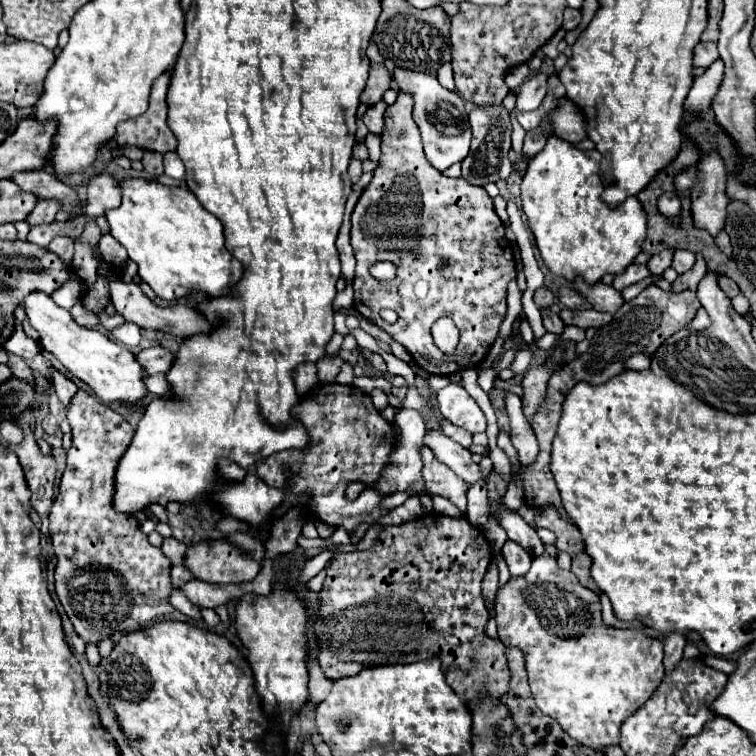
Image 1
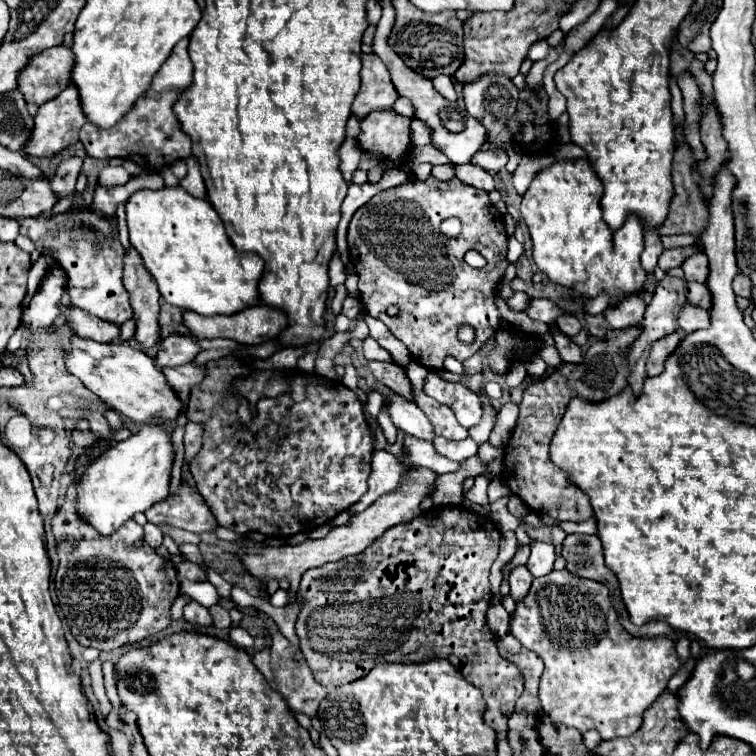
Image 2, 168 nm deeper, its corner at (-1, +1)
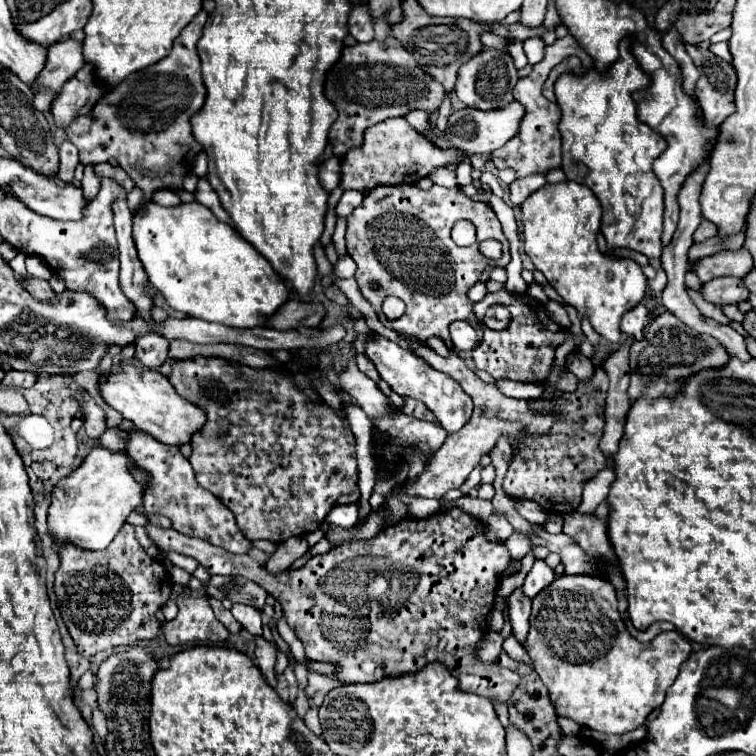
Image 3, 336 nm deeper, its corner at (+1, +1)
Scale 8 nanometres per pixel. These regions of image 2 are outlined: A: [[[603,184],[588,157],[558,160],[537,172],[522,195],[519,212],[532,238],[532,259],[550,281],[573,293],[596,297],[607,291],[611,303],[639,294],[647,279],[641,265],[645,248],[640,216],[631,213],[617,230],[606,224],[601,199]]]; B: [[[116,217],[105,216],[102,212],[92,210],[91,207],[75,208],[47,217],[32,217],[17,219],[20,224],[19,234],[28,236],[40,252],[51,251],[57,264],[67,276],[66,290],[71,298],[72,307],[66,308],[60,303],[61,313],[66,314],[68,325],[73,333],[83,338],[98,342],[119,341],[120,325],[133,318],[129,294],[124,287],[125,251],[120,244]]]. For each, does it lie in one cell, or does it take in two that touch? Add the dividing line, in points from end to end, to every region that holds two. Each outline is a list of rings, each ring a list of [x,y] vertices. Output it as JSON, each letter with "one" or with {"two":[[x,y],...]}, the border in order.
{"A":"one","B":{"two":[[72,305],[91,315],[119,325]]}}

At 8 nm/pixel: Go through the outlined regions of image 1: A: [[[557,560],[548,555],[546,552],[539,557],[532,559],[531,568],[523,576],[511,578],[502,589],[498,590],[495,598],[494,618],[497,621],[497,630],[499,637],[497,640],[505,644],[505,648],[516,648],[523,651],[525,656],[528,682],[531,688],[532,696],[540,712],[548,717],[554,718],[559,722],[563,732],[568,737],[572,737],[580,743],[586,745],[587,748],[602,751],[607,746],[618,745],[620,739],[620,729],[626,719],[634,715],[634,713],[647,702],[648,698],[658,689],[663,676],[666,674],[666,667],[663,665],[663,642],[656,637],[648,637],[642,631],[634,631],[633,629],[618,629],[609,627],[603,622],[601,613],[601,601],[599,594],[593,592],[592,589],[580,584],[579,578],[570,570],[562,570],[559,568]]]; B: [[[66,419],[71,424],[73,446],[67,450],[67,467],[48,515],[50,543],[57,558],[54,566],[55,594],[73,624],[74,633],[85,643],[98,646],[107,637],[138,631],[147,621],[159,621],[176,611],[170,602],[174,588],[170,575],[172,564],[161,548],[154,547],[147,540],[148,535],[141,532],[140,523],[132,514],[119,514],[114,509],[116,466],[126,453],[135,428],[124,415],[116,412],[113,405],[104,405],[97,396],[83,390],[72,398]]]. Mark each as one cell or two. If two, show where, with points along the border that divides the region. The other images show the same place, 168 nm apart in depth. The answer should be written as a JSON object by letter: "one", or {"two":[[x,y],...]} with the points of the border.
{"A":"one","B":"one"}

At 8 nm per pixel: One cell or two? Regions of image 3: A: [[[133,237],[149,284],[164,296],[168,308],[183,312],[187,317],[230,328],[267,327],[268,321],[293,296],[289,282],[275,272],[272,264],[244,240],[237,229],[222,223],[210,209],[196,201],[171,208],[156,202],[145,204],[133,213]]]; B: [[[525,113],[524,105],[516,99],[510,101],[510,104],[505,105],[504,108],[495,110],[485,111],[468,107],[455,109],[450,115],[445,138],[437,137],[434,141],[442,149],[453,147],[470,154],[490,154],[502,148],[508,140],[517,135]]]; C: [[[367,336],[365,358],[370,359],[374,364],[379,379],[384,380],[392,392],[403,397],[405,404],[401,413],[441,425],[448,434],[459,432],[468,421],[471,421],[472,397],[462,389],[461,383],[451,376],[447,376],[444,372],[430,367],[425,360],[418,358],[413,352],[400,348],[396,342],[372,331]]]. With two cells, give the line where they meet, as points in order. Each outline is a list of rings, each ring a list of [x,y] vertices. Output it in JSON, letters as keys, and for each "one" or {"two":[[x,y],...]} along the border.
{"A":"one","B":"one","C":{"two":[[403,397],[406,396],[421,401],[431,411],[439,424]]}}

